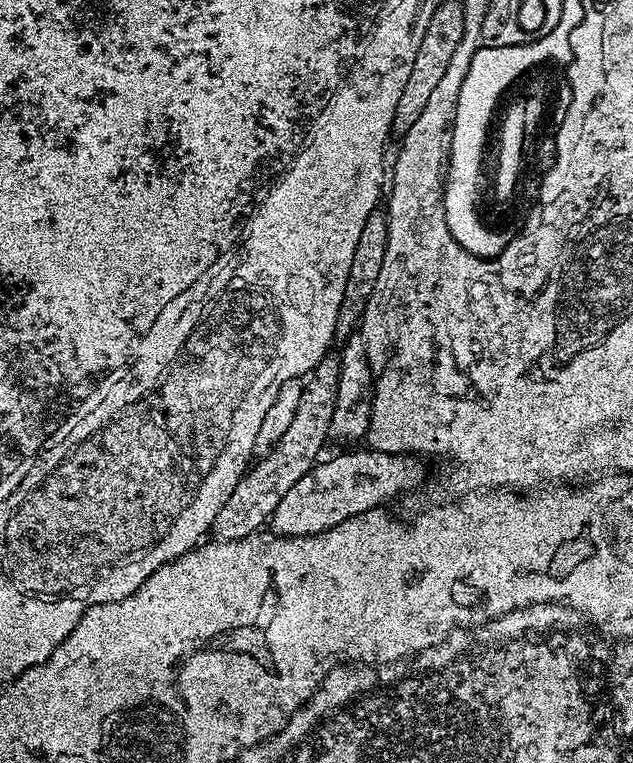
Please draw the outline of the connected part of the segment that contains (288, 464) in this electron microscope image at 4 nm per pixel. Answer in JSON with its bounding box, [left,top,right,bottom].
[211,354,341,540]

